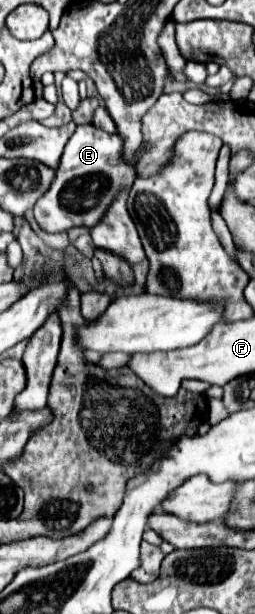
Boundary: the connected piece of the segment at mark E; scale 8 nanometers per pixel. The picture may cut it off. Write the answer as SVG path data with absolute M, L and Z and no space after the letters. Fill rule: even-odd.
M78 125L64 147L52 187L36 203L34 215L38 225L48 233L58 233L72 227L94 227L100 223L108 207L122 193L130 191L136 179L136 157L148 151L148 147L148 143L142 143L132 159L126 159L124 139L120 135L110 135L94 125Z

